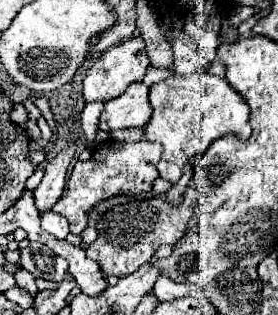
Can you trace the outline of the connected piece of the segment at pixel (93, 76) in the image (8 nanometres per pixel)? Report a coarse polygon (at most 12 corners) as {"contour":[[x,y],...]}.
{"contour":[[141,38],[109,48],[87,70],[85,102],[107,102],[143,80]]}

